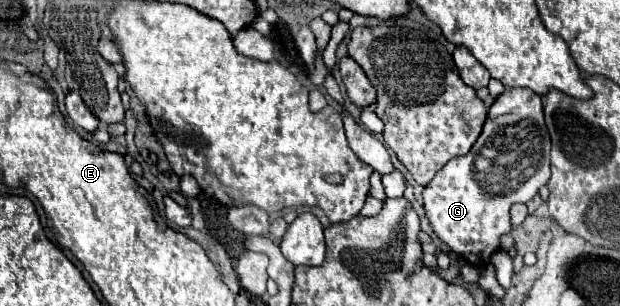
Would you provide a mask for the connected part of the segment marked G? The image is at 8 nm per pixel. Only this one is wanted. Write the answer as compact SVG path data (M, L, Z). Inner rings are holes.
M510 88L510 90L504 90L502 96L498 96L498 98L494 100L494 104L490 106L488 118L486 118L486 122L484 122L484 130L480 132L480 136L478 136L476 144L472 146L472 150L470 150L466 156L462 156L462 158L450 160L450 162L434 176L434 180L426 186L426 190L424 190L426 216L428 216L428 220L430 220L436 236L438 236L442 242L446 242L452 252L464 256L464 258L466 258L470 264L474 264L474 266L484 266L484 264L490 262L490 256L500 248L500 236L502 236L502 234L508 234L510 228L512 228L512 224L510 224L510 214L508 214L508 212L510 212L510 206L516 204L516 202L528 202L528 200L532 200L532 196L534 196L548 180L550 180L550 136L548 136L548 130L546 130L546 124L544 124L542 100L540 100L540 96L534 94L532 90L526 90L526 88Z

